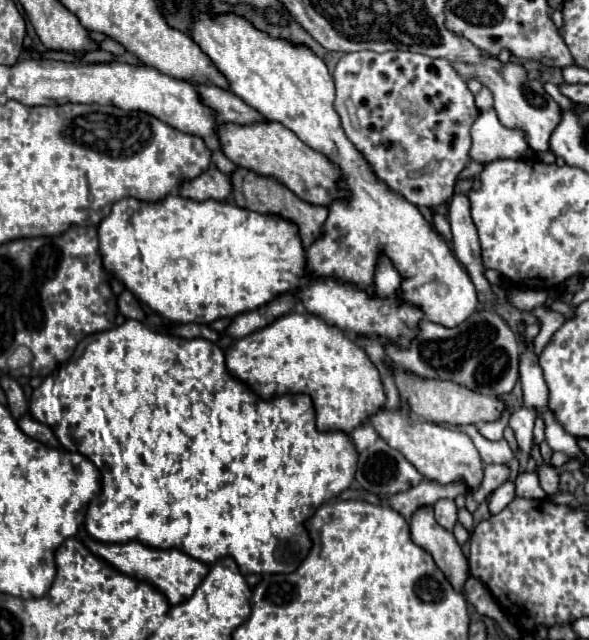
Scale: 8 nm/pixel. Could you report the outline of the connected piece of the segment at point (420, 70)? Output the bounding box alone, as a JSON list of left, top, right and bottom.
[333,52,479,208]

